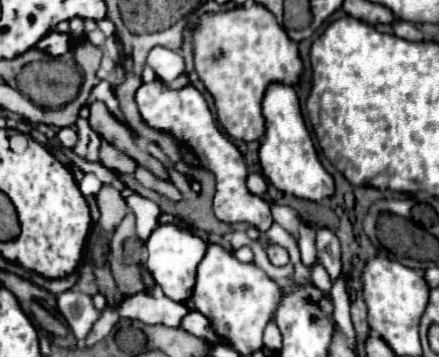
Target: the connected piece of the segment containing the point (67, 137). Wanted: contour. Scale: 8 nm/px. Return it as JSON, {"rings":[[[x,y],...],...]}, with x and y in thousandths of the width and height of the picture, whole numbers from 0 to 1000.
{"rings":[[[150,353],[150,359],[137,359],[137,370],[128,375],[132,392],[141,398],[141,409],[150,415],[169,415],[173,392],[178,392],[178,375],[173,375],[173,359],[169,353]]]}

